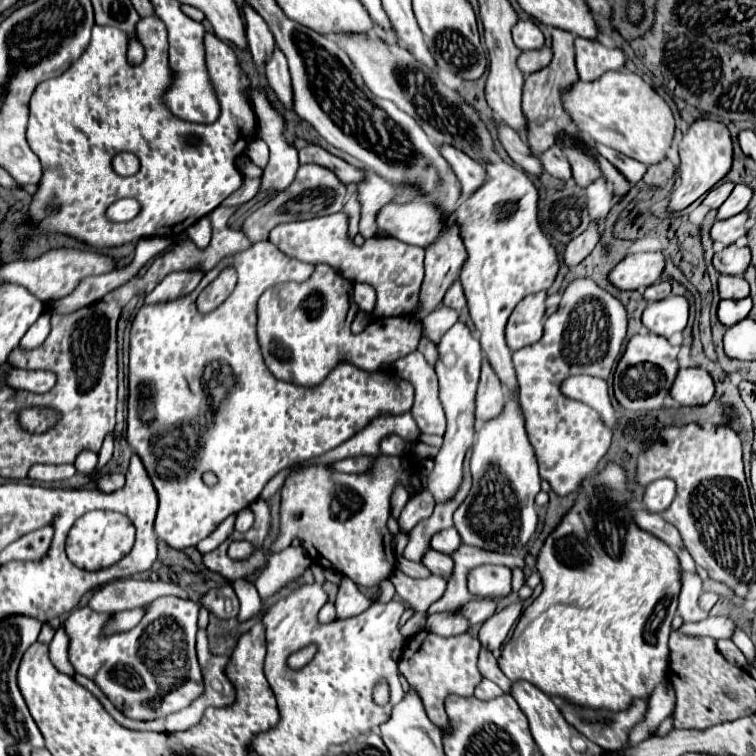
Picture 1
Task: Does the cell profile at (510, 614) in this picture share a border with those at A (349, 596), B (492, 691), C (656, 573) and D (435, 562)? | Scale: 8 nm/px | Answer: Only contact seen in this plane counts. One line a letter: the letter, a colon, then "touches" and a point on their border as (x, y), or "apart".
A: apart
B: apart
C: touches (520, 614)
D: apart

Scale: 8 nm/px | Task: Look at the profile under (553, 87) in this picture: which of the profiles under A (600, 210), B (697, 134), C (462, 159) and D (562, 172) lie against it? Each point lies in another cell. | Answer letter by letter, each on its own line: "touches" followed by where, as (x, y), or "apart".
A: apart
B: apart
C: apart
D: touches (545, 149)

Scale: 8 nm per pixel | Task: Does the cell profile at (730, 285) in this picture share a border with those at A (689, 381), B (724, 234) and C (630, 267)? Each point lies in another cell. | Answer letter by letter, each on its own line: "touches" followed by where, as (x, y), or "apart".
A: apart
B: apart
C: apart

